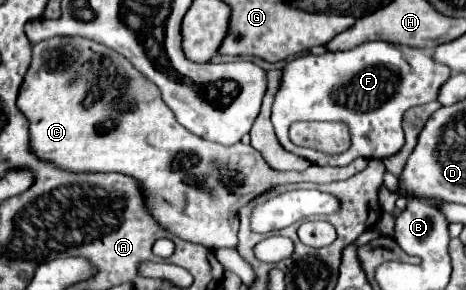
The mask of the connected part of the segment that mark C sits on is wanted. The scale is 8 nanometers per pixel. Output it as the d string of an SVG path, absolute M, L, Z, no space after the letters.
M54 37L32 45L32 63L18 93L18 109L28 119L30 151L70 173L124 173L142 185L148 215L168 233L208 249L236 247L238 209L250 199L280 183L330 183L352 177L366 167L358 157L346 167L308 167L304 171L278 171L252 145L220 145L192 135L164 105L160 91L116 51L82 37Z

